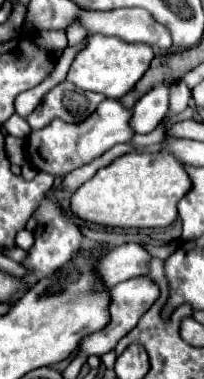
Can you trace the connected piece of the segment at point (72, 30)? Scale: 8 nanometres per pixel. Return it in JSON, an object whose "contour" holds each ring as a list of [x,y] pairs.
{"contour":[[[71,24],[71,26],[67,28],[69,46],[75,46],[75,44],[79,44],[79,42],[85,38],[85,34],[87,34],[87,30],[85,30],[81,24]]]}

